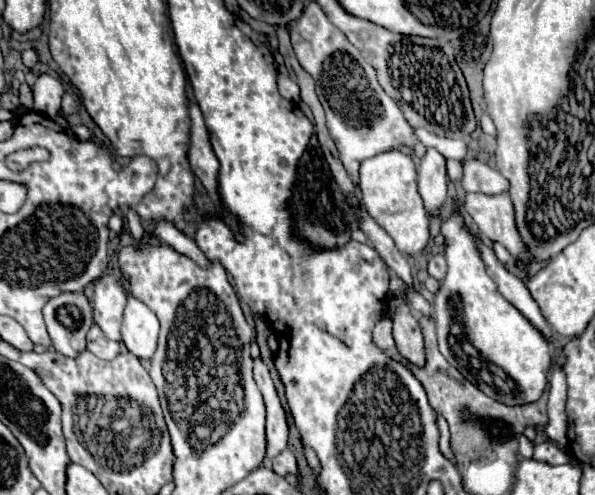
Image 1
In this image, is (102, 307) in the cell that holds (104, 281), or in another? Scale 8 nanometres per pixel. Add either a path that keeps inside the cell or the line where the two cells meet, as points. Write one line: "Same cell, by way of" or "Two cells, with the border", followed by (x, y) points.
Same cell, by way of (101, 297)

